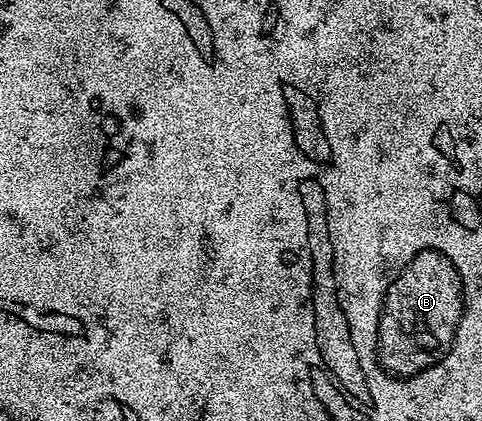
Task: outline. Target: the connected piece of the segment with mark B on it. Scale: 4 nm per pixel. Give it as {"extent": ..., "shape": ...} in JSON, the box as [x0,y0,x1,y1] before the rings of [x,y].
{"extent":[379,250,463,376],"shape":[[[420,250],[408,266],[395,277],[383,300],[383,316],[379,319],[379,348],[382,365],[392,376],[410,376],[427,369],[432,361],[447,353],[459,322],[463,318],[463,281],[457,268],[439,250]]]}

